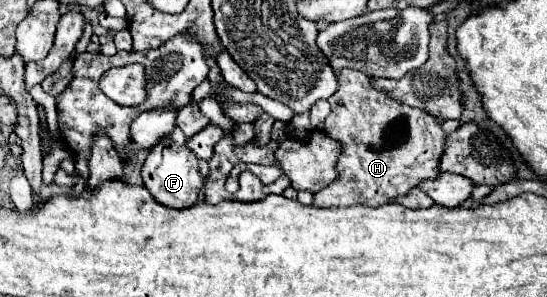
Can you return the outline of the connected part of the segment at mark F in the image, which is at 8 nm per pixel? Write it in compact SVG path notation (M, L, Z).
M171 137L159 139L159 143L155 143L149 149L149 155L141 167L141 177L143 177L143 183L149 189L149 193L159 203L173 207L173 209L185 209L185 207L191 207L193 203L197 203L197 193L203 185L203 179L197 169L197 157L193 155L193 151L187 145L177 145Z

